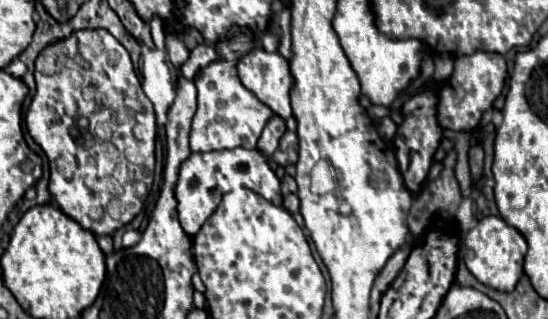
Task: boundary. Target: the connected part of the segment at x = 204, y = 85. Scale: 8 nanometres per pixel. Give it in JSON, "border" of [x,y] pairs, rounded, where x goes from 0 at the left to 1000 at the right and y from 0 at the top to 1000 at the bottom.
{"border":[[[423,91],[423,129],[394,135],[401,197],[383,197],[380,210],[358,229],[358,279],[361,279],[361,342],[350,373],[347,411],[347,467],[354,480],[380,480],[380,473],[405,473],[427,461],[467,461],[474,417],[485,379],[500,361],[493,335],[474,323],[467,298],[460,298],[431,235],[431,185],[449,172],[471,147],[449,97]]]}

